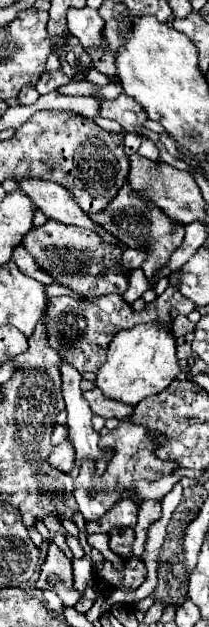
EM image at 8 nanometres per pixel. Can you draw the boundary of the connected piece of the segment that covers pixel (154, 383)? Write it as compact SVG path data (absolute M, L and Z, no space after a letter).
M173 321L167 323L141 323L119 331L107 349L107 361L97 371L97 387L105 397L123 401L127 405L137 405L141 399L163 391L179 373L179 363L175 355Z

